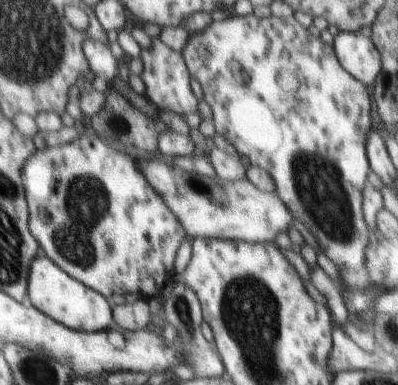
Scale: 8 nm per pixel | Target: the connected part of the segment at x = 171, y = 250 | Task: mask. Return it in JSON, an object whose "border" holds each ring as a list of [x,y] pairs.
{"border":[[[81,133],[79,138],[71,142],[58,146],[47,146],[38,152],[34,152],[33,156],[28,156],[21,174],[26,200],[28,200],[28,210],[30,210],[30,232],[32,232],[32,236],[38,242],[38,246],[44,250],[44,255],[50,260],[54,260],[54,264],[62,264],[62,268],[66,268],[66,272],[70,272],[70,276],[75,280],[81,281],[85,286],[96,290],[96,292],[100,292],[108,300],[111,300],[114,294],[119,296],[137,294],[140,298],[151,300],[158,297],[166,282],[172,281],[174,258],[176,258],[178,246],[184,240],[184,228],[182,228],[181,221],[174,216],[174,212],[170,212],[169,205],[162,200],[162,196],[158,196],[157,190],[146,180],[142,168],[138,168],[138,160],[132,154],[128,154],[126,150],[114,148],[112,144],[104,142],[98,136],[86,136]]]}

